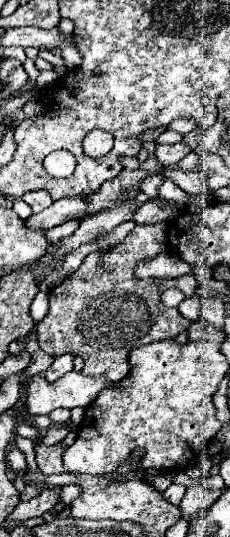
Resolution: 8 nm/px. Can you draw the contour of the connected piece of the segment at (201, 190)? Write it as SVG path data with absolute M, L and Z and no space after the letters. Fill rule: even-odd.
M166 168L164 176L170 178L172 182L176 182L190 196L198 196L198 194L212 194L214 196L214 192L208 188L208 184L206 184L206 180L204 180L204 176L200 172L184 172L184 174L180 174L180 170L174 172L174 170Z

